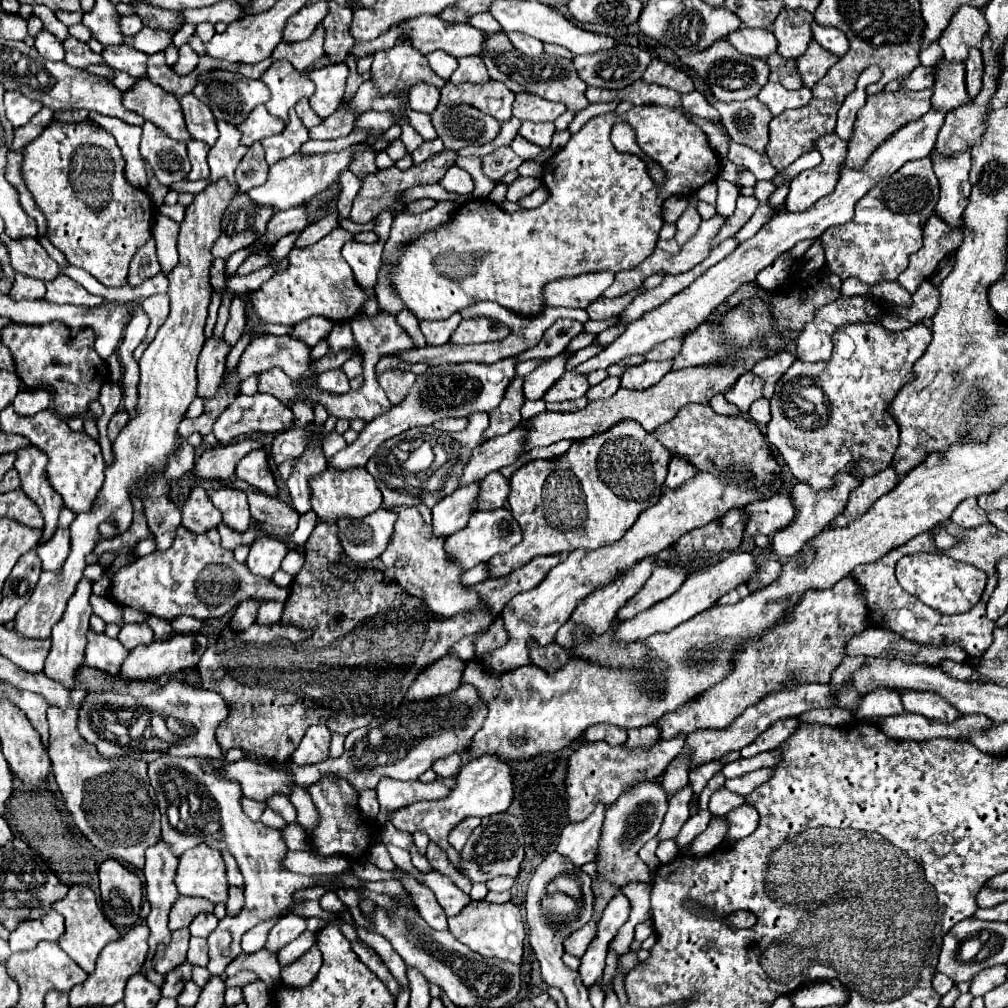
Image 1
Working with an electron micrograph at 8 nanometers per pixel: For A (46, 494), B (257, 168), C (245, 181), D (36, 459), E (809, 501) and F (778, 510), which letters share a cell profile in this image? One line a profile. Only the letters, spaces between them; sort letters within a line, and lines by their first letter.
A D
B C
E
F

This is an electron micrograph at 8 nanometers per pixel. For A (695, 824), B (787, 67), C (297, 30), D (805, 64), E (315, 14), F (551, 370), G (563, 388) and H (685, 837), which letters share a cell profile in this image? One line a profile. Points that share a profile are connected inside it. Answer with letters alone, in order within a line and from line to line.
A H
B
C E
D
F
G

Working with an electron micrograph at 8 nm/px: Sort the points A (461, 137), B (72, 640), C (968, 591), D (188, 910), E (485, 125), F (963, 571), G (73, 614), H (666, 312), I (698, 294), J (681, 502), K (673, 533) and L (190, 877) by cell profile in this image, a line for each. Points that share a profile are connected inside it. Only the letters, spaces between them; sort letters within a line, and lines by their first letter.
A E
B G
C F
D
H I
J K
L

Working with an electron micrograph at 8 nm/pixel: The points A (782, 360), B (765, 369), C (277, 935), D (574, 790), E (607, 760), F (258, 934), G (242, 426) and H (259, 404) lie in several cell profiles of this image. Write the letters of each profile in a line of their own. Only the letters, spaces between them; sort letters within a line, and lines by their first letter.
A B
C
D E
F
G H

